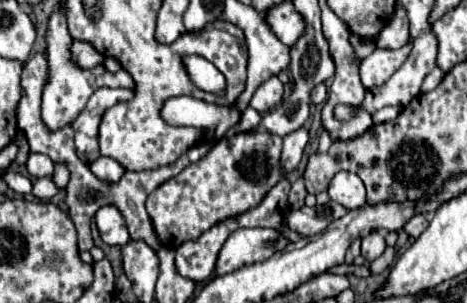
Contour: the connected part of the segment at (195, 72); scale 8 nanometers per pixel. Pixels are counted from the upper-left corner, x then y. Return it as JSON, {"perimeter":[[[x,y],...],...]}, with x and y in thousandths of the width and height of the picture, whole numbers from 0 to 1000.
{"perimeter":[[[409,182],[409,188],[396,188],[392,195],[405,248],[409,248],[409,267],[435,294],[435,300],[452,300],[452,307],[478,307],[482,300],[482,254],[435,188],[422,188],[422,182]]]}

